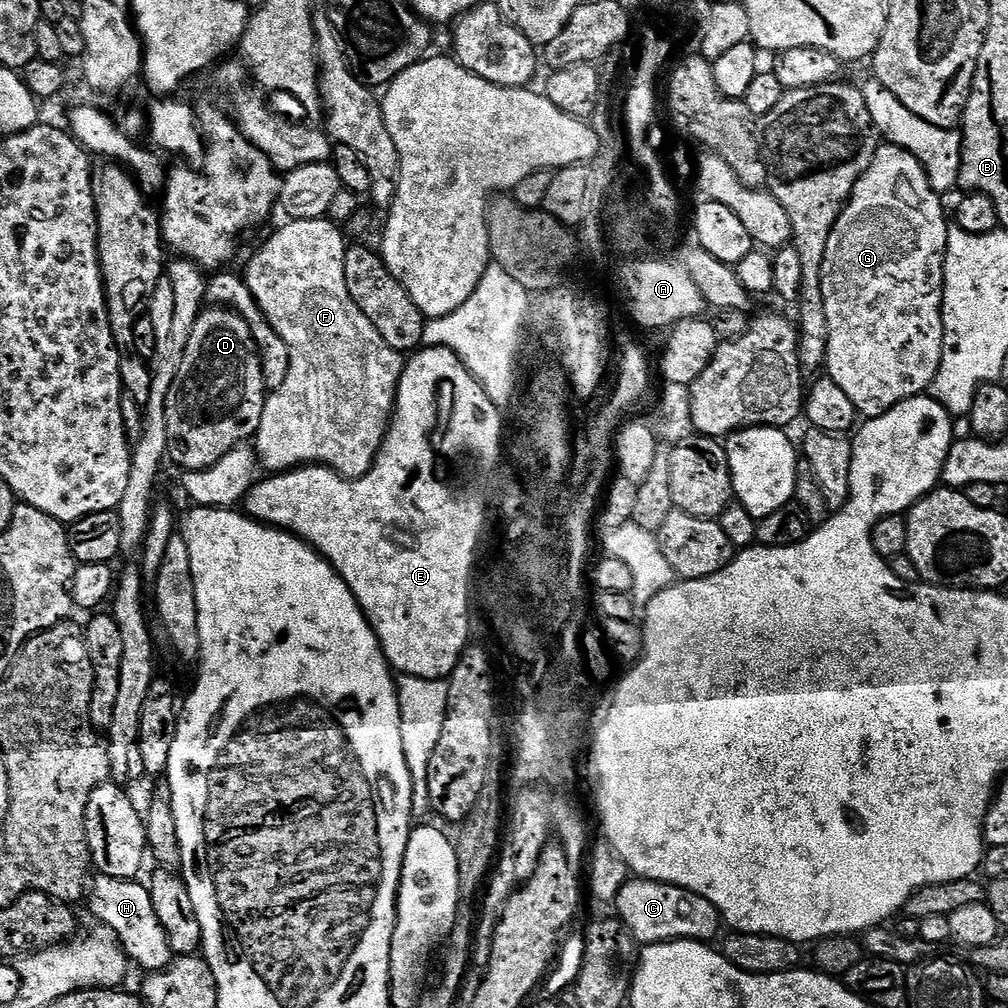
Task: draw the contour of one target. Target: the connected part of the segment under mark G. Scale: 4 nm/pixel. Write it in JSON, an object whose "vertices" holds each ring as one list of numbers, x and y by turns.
{"vertices":[[881,143,877,147,874,158,870,162,870,166,866,170,866,174,862,174,862,178,858,178,858,182,854,186,854,190,850,194,850,198,844,204,844,209,840,211,838,222,834,222,834,230,830,230,830,242,826,242,826,254,822,258,822,266,820,267,820,289,822,290,822,306,826,310,826,326,828,327,828,359,826,361,827,379,833,380,838,384,840,389,846,394,846,398,850,398,850,402,854,402,857,413,861,417,871,418,886,414,894,406,898,406,898,402,910,399,911,396,918,396,927,393,931,389,934,378,938,374,938,366,942,362,942,342,944,341,944,327,942,326,942,302,944,301,944,255,946,254,946,242,948,241,949,221,944,221,944,204,941,193,933,190,928,176,924,172,923,166,914,154,908,153,906,150,899,148,898,145]]}

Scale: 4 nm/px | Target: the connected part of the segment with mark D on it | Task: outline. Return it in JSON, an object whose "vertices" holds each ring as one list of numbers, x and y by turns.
{"vertices":[[208,306,200,312,197,318,197,324,190,334,189,342,186,343,185,354,182,357,182,364,178,367,177,377,170,386,169,393,166,394,166,438,168,439,167,459,180,467,180,470,197,472,198,470,206,470,210,466,214,466,214,462,218,462,218,458,226,458,226,454,230,454,230,450,234,450,240,444,251,441,256,435,258,426,262,422,262,410,266,399,266,389,264,379,262,378,262,366,260,358,255,353,256,343,250,334,250,326,246,326,246,322,239,314,230,308,223,306]]}

